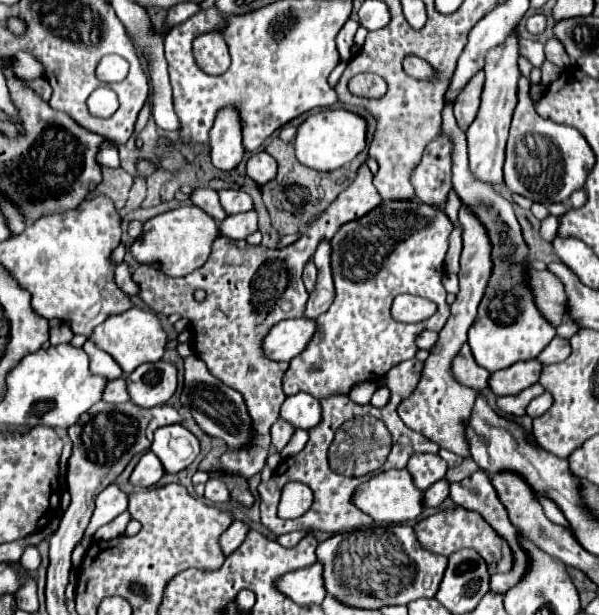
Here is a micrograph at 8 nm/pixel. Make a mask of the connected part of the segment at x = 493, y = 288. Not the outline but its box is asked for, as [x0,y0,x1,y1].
[439,105,555,373]

